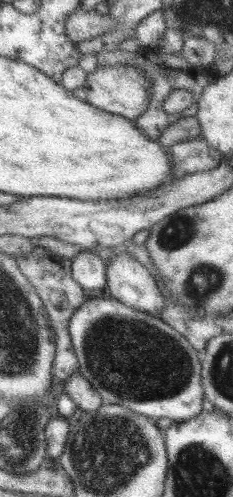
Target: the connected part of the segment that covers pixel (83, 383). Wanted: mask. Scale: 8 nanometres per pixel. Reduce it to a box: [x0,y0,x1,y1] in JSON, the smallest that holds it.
[64,371,104,412]

